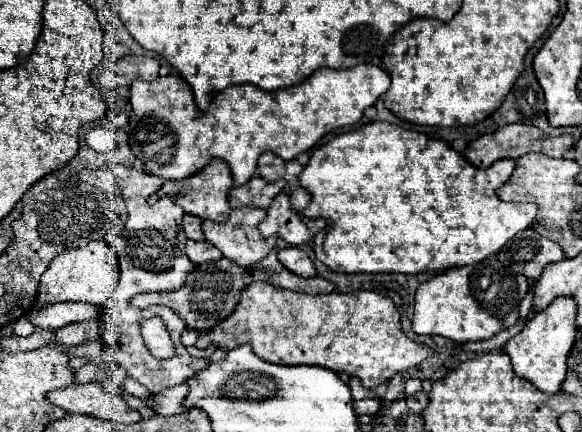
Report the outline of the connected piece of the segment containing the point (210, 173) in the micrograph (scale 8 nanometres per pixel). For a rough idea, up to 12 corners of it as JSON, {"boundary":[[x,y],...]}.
{"boundary":[[214,157],[148,199],[174,195],[186,213],[224,223],[232,173]]}

